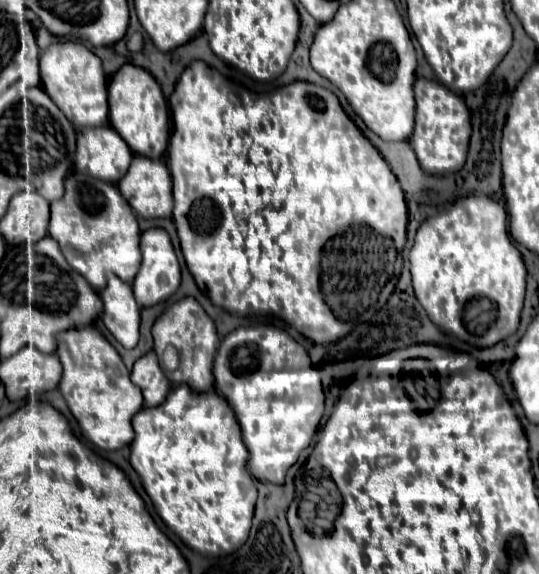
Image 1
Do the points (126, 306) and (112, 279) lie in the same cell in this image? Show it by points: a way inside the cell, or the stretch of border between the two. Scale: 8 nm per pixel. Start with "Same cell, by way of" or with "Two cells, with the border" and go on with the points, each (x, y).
Same cell, by way of (119, 294)

